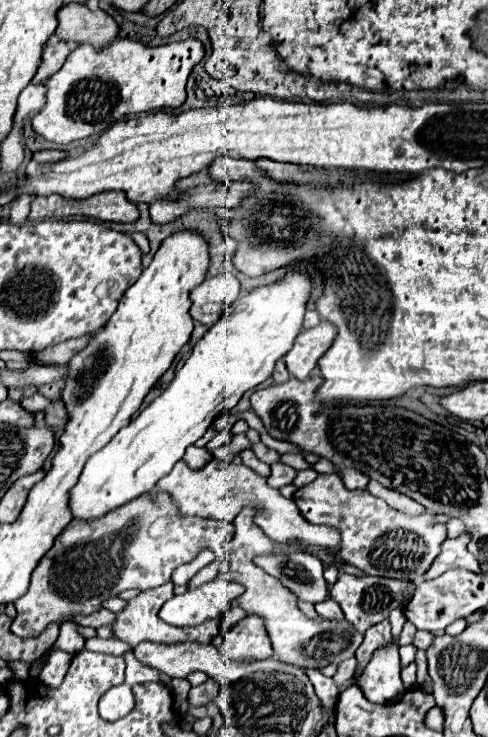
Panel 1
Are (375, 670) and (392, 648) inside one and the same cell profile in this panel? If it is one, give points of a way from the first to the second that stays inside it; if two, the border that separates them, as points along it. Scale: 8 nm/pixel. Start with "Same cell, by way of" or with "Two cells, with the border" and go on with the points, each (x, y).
Same cell, by way of (389, 662)

